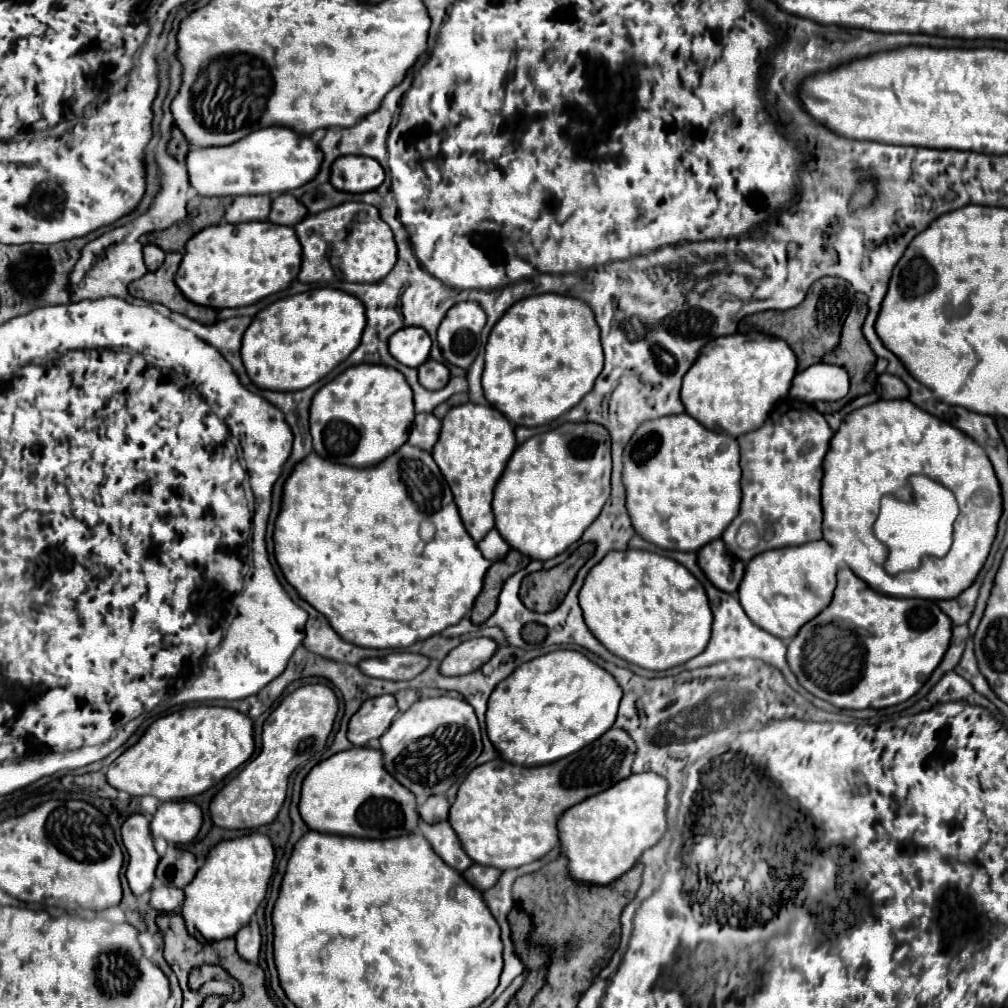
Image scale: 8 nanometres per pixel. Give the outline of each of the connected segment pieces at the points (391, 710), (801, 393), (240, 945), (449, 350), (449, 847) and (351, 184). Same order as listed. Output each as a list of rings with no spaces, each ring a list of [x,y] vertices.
[[[389,694],[365,700],[349,720],[349,742],[355,746],[365,746],[371,738],[379,738],[389,728],[395,714],[395,698]]]
[[[813,364],[803,372],[797,372],[789,390],[789,396],[815,402],[815,400],[839,400],[849,392],[849,378],[841,366],[835,364]]]
[[[251,920],[247,926],[243,926],[237,934],[235,934],[235,942],[237,942],[237,952],[241,958],[255,962],[259,956],[259,948],[261,948],[261,932],[259,932],[259,924],[255,920]]]
[[[459,302],[445,314],[437,342],[447,362],[469,368],[479,352],[479,336],[487,316],[477,302]]]
[[[419,822],[419,830],[429,840],[431,848],[437,852],[437,856],[441,856],[441,860],[445,864],[449,864],[457,872],[463,872],[465,868],[471,866],[471,860],[463,852],[457,834],[453,832],[453,828],[447,822],[437,822],[437,824]]]
[[[341,156],[331,166],[329,182],[341,192],[369,192],[375,190],[385,178],[381,164],[365,156]]]

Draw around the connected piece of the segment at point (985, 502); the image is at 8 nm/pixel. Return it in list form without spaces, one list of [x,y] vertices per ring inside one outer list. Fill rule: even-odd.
[[[907,398],[877,400],[869,406],[863,406],[851,412],[845,418],[845,422],[839,426],[839,430],[833,434],[829,442],[829,450],[823,460],[821,506],[823,506],[823,540],[835,548],[839,562],[851,568],[855,576],[865,580],[869,588],[897,598],[947,600],[949,596],[957,596],[957,592],[965,590],[983,568],[997,532],[997,520],[1001,516],[1001,492],[999,492],[999,482],[995,478],[993,466],[985,456],[985,450],[973,440],[969,440],[969,436],[965,436],[961,430],[927,414]],[[913,474],[929,476],[931,480],[941,482],[945,488],[949,488],[955,494],[959,504],[959,516],[955,520],[953,546],[943,558],[925,556],[917,570],[891,576],[883,570],[887,548],[875,538],[873,522],[877,520],[879,502],[885,494],[897,494],[899,498],[909,498],[909,476]]]

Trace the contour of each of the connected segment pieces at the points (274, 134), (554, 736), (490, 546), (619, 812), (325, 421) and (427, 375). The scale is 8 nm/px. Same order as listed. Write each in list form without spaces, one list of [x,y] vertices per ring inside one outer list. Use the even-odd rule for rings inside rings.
[[[263,128],[231,146],[191,148],[185,156],[189,184],[199,196],[285,194],[307,184],[321,164],[321,150],[309,136],[293,136],[289,128]]]
[[[555,650],[521,664],[521,668],[517,668],[509,678],[497,684],[493,696],[489,698],[487,736],[499,756],[511,764],[551,764],[573,752],[579,752],[581,748],[603,736],[615,724],[621,696],[623,690],[615,684],[613,676],[595,662],[591,662],[585,654],[575,650]]]
[[[495,528],[481,542],[477,542],[477,548],[481,550],[483,558],[487,558],[489,562],[497,562],[505,556],[505,552],[509,552],[507,542],[499,536],[499,532]]]
[[[653,772],[631,774],[611,788],[589,796],[565,810],[557,820],[561,856],[567,858],[569,876],[575,882],[609,884],[625,874],[639,856],[659,842],[667,830],[665,822],[667,782]]]
[[[383,364],[351,366],[313,396],[309,416],[313,448],[337,464],[373,466],[407,442],[413,416],[413,392],[401,372]]]
[[[425,360],[419,368],[419,384],[427,390],[439,390],[443,388],[447,382],[449,382],[449,370],[447,366],[443,366],[441,362],[435,362],[435,360]]]

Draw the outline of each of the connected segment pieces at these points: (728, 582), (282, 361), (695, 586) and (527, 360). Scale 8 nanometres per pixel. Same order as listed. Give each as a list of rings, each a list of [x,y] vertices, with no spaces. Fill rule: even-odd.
[[[713,540],[705,544],[697,552],[697,562],[715,588],[723,592],[735,592],[739,588],[745,564],[741,560],[731,558],[725,552],[725,546],[721,540]]]
[[[315,288],[279,300],[257,314],[245,330],[241,358],[251,382],[259,388],[303,390],[329,374],[359,346],[363,328],[361,300],[335,288]]]
[[[647,550],[609,552],[585,578],[579,606],[593,636],[615,656],[647,670],[667,670],[701,654],[711,636],[713,614],[701,582],[679,562]]]
[[[539,294],[513,304],[513,308],[509,308],[509,312],[505,312],[505,316],[493,326],[485,346],[483,392],[487,402],[497,408],[511,424],[527,428],[543,426],[577,406],[581,398],[593,390],[601,370],[603,348],[593,310],[577,298]]]

